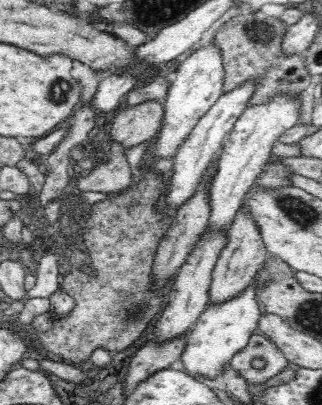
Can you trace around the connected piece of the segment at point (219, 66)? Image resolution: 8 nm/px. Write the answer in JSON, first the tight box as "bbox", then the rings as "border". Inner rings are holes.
{"bbox":[151,37,224,164],"border":[[[214,37],[206,44],[194,49],[179,65],[172,69],[171,85],[164,98],[165,118],[156,137],[156,150],[151,164],[160,158],[171,158],[182,140],[188,138],[198,120],[204,117],[209,108],[218,100],[224,88],[224,61],[222,49],[214,43]]]}

